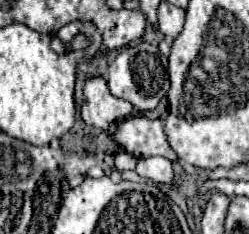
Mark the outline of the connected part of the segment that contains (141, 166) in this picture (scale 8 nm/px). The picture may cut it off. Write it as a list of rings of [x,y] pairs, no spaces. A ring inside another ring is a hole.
[[[152,156],[152,158],[140,158],[136,172],[156,184],[166,184],[174,180],[174,172],[172,172],[172,162],[160,156]]]

